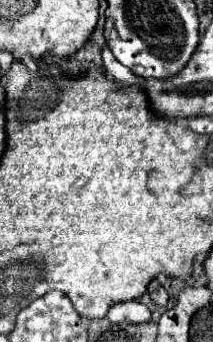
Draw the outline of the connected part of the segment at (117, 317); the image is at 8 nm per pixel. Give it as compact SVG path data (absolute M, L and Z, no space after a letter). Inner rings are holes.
M129 301L129 303L117 303L109 309L107 317L113 323L149 323L151 321L151 311L139 303L139 301Z

